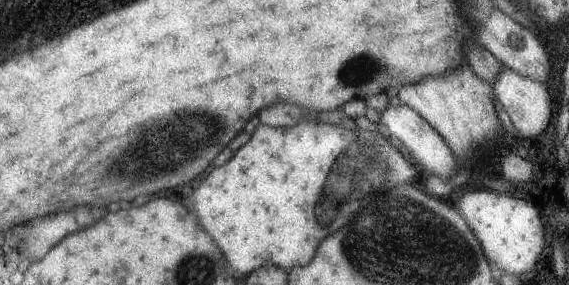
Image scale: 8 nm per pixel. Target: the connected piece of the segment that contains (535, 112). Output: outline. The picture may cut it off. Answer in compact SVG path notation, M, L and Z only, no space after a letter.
M504 66L501 69L501 74L496 76L492 87L495 97L505 107L512 123L520 133L520 137L532 138L540 135L549 125L552 103L549 99L546 83L521 76L512 68Z

